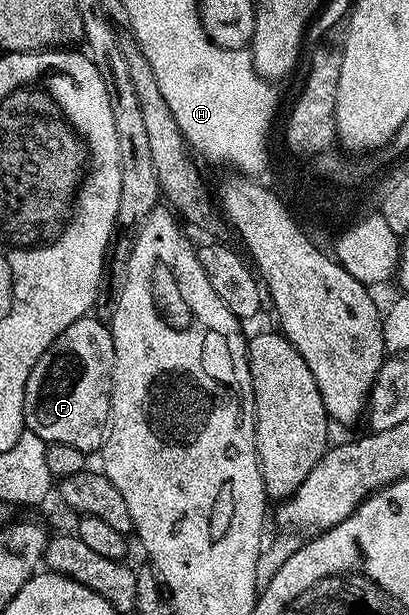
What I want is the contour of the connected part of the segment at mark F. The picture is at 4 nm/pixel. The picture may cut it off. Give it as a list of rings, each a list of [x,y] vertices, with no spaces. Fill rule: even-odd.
[[[93,315],[80,317],[63,335],[43,351],[31,371],[25,388],[25,427],[46,443],[67,443],[86,455],[93,455],[105,444],[109,427],[109,396],[113,390],[115,347],[110,326]]]

